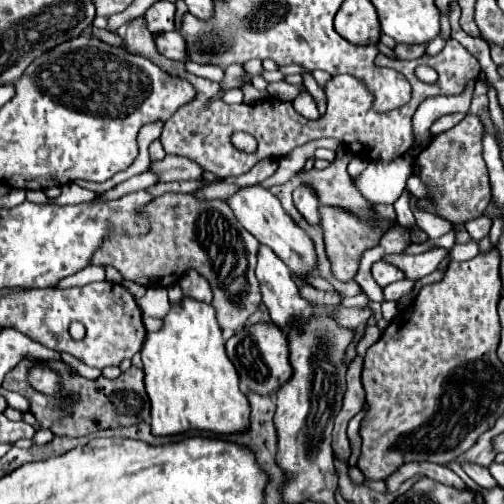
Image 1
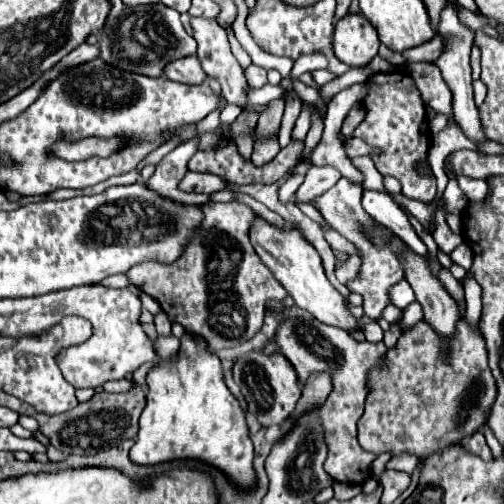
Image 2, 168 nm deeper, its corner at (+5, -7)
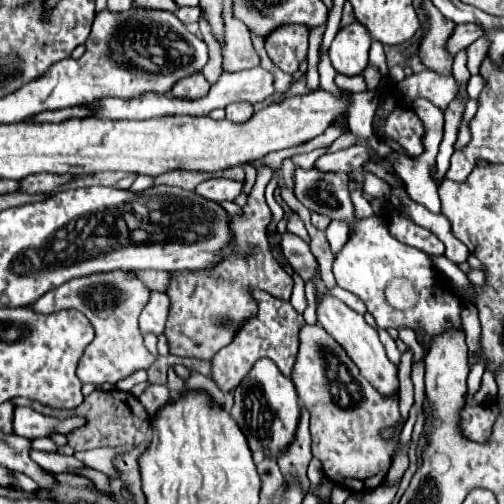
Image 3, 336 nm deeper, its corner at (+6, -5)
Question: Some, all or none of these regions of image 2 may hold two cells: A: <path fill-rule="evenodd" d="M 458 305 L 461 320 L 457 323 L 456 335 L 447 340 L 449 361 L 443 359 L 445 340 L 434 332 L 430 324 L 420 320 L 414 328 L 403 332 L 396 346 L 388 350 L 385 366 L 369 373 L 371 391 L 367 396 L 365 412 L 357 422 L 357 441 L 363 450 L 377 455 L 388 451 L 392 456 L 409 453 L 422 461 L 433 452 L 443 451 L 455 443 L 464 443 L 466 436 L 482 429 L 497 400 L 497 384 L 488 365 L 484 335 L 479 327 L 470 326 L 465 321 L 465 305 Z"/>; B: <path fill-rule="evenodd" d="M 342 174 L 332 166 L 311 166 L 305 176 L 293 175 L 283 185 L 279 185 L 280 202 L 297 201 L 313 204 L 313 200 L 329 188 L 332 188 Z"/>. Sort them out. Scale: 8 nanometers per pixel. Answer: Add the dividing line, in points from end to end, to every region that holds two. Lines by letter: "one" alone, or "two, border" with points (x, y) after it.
A: one
B: two, border (305, 176), (295, 191), (295, 200)

